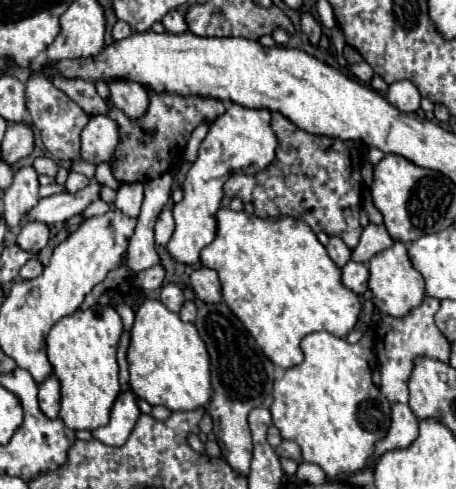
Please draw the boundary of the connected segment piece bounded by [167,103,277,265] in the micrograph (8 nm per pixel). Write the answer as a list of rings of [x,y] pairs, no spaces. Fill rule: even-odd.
[[[231,103],[227,111],[209,127],[209,133],[199,147],[197,161],[191,165],[183,181],[183,201],[175,203],[173,207],[175,231],[167,245],[167,251],[177,261],[187,265],[199,263],[201,249],[215,239],[217,211],[221,209],[225,181],[237,171],[255,175],[267,169],[275,159],[277,137],[271,131],[269,119],[271,113],[267,109],[245,109],[237,103]]]

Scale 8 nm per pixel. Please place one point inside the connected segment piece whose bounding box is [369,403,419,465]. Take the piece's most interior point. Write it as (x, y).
(404, 429)

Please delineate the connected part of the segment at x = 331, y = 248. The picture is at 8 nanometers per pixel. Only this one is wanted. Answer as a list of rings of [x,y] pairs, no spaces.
[[[331,237],[329,239],[327,251],[329,251],[329,257],[335,261],[337,267],[343,267],[351,259],[351,249],[339,237]]]

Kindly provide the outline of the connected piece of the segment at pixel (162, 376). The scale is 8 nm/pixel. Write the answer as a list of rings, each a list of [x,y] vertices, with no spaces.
[[[145,299],[139,305],[135,313],[135,323],[131,329],[127,363],[129,363],[129,383],[133,393],[139,399],[145,399],[149,405],[163,405],[171,411],[195,411],[195,409],[205,409],[211,403],[213,389],[211,389],[211,371],[209,371],[211,363],[209,363],[207,347],[199,337],[195,325],[183,323],[179,315],[169,311],[161,301]]]

